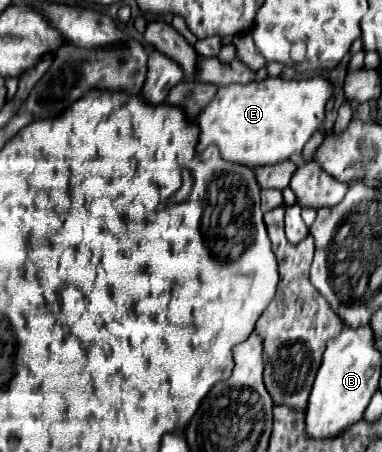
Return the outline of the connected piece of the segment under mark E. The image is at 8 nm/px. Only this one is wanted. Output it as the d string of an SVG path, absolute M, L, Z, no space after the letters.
M322 76L308 80L284 80L264 78L248 84L232 84L218 90L216 98L204 108L200 118L200 140L196 150L204 150L208 144L220 146L220 154L230 162L242 162L244 166L278 164L290 158L298 158L304 144L326 120L326 104L334 94L334 84Z

